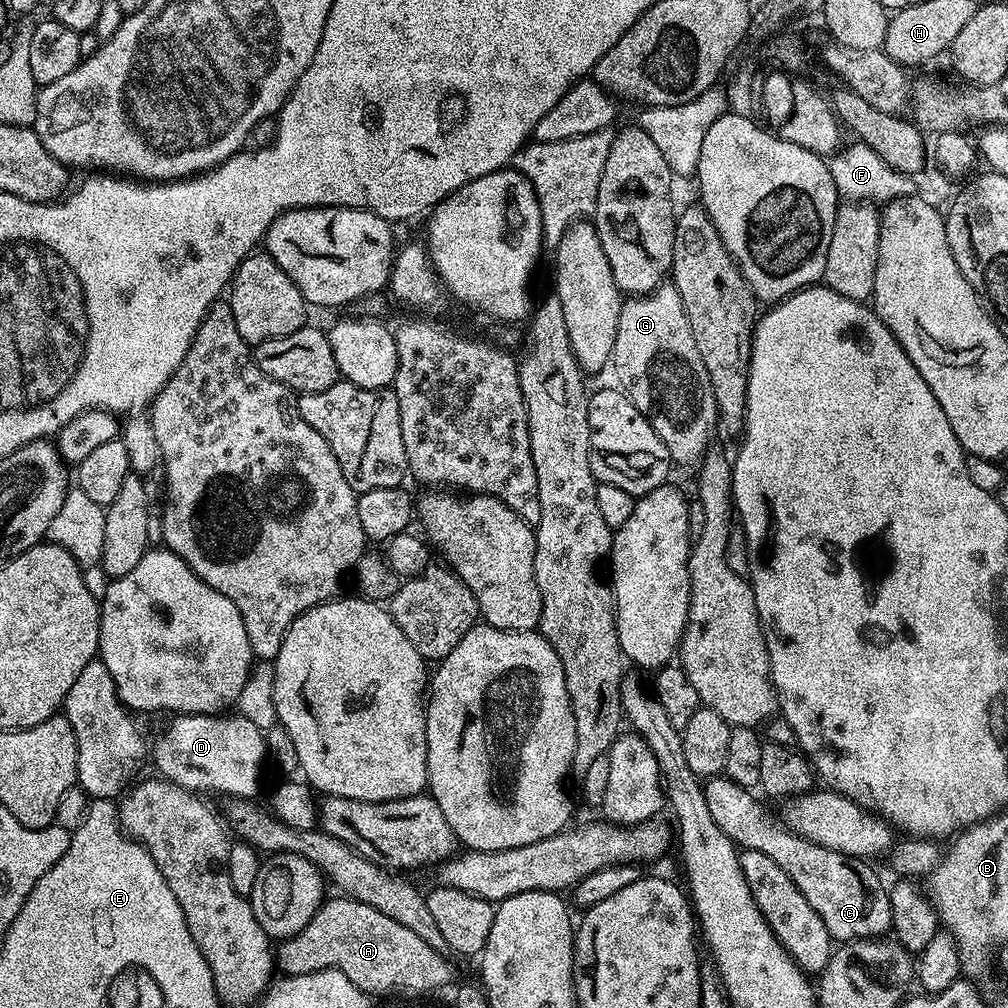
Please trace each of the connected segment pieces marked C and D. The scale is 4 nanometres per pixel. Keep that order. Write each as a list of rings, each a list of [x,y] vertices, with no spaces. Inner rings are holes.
[[[723,774],[709,779],[703,785],[703,790],[706,806],[710,806],[710,815],[713,816],[714,822],[718,822],[718,830],[722,830],[722,834],[726,834],[726,838],[730,838],[732,843],[741,849],[758,850],[762,854],[766,854],[766,858],[774,858],[774,862],[778,862],[778,866],[782,866],[782,870],[786,870],[786,874],[790,874],[790,882],[794,882],[794,886],[798,886],[798,890],[802,890],[802,898],[806,898],[806,902],[810,902],[810,906],[814,906],[814,910],[818,910],[818,918],[822,918],[822,922],[826,922],[826,930],[832,936],[833,941],[871,940],[883,937],[891,929],[889,889],[886,884],[884,888],[879,874],[868,865],[871,863],[867,859],[847,856],[838,850],[826,850],[826,846],[818,846],[814,842],[794,834],[782,823],[781,817],[777,813],[775,816],[763,804],[765,801],[759,795],[755,796],[757,794],[755,791],[738,786]]]
[[[176,714],[171,717],[168,729],[156,740],[156,768],[161,777],[184,788],[187,792],[221,792],[224,798],[252,798],[260,788],[260,771],[266,760],[266,736],[261,728],[254,726],[246,717],[233,714],[194,716]]]

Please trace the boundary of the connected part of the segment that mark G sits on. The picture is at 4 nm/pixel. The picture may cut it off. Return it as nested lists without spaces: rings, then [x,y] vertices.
[[[662,283],[647,296],[634,296],[621,303],[610,372],[616,375],[615,383],[627,394],[630,402],[634,402],[650,426],[654,426],[658,438],[662,438],[671,454],[673,463],[694,466],[705,457],[713,447],[712,439],[718,433],[718,406],[714,402],[710,374],[706,374],[702,354],[698,354],[698,342],[694,342],[694,333],[690,330],[682,298],[672,283]]]

